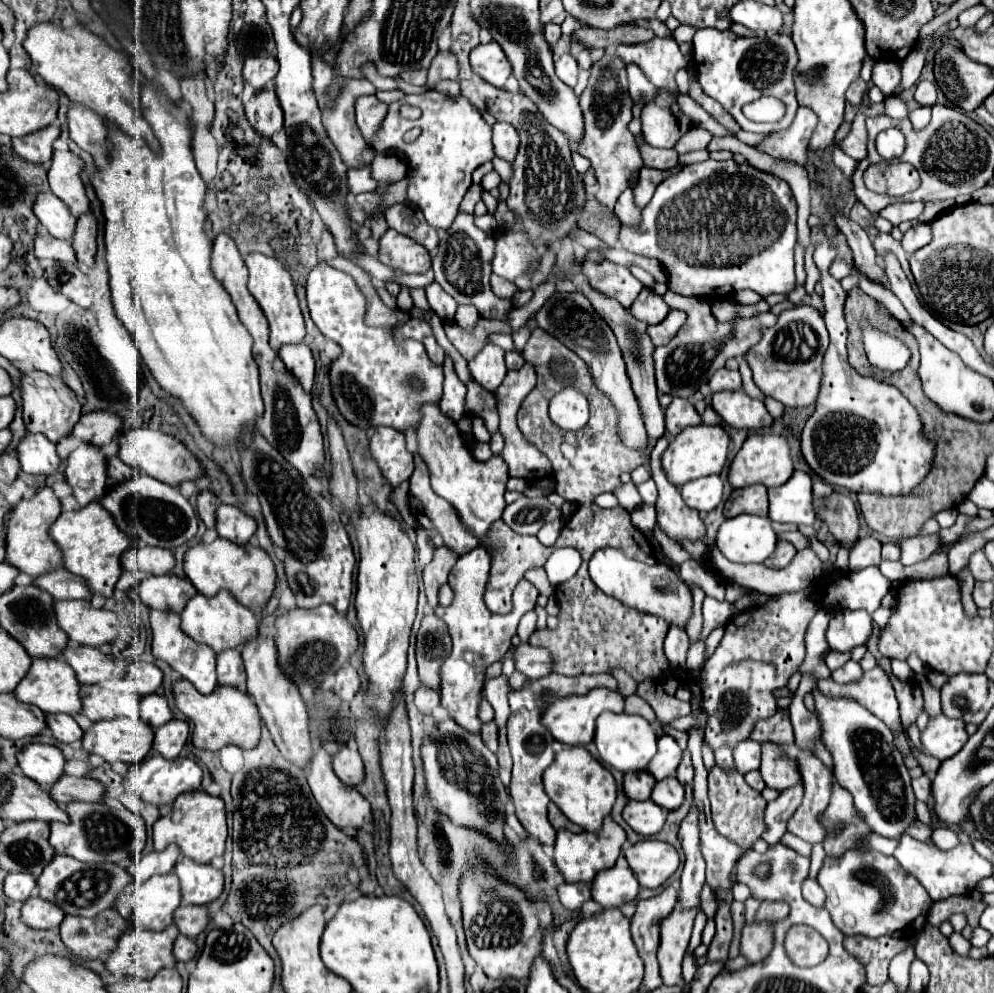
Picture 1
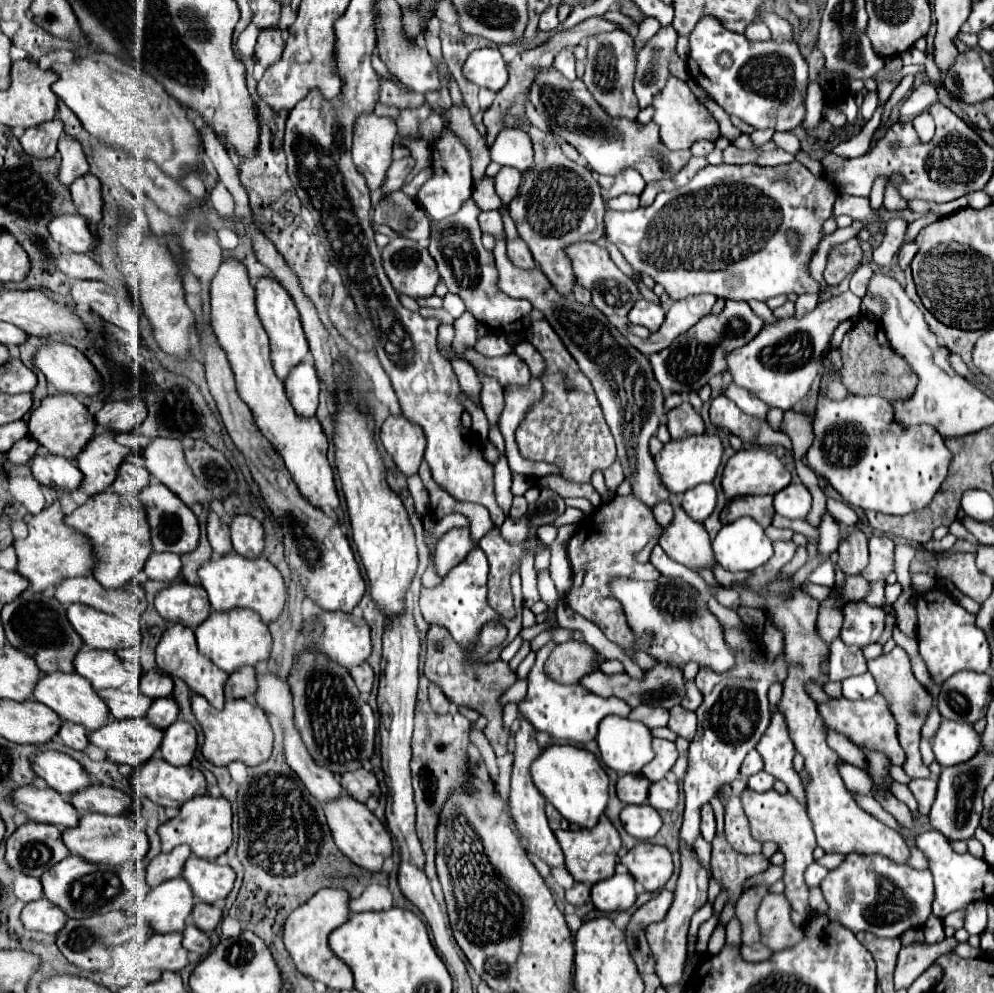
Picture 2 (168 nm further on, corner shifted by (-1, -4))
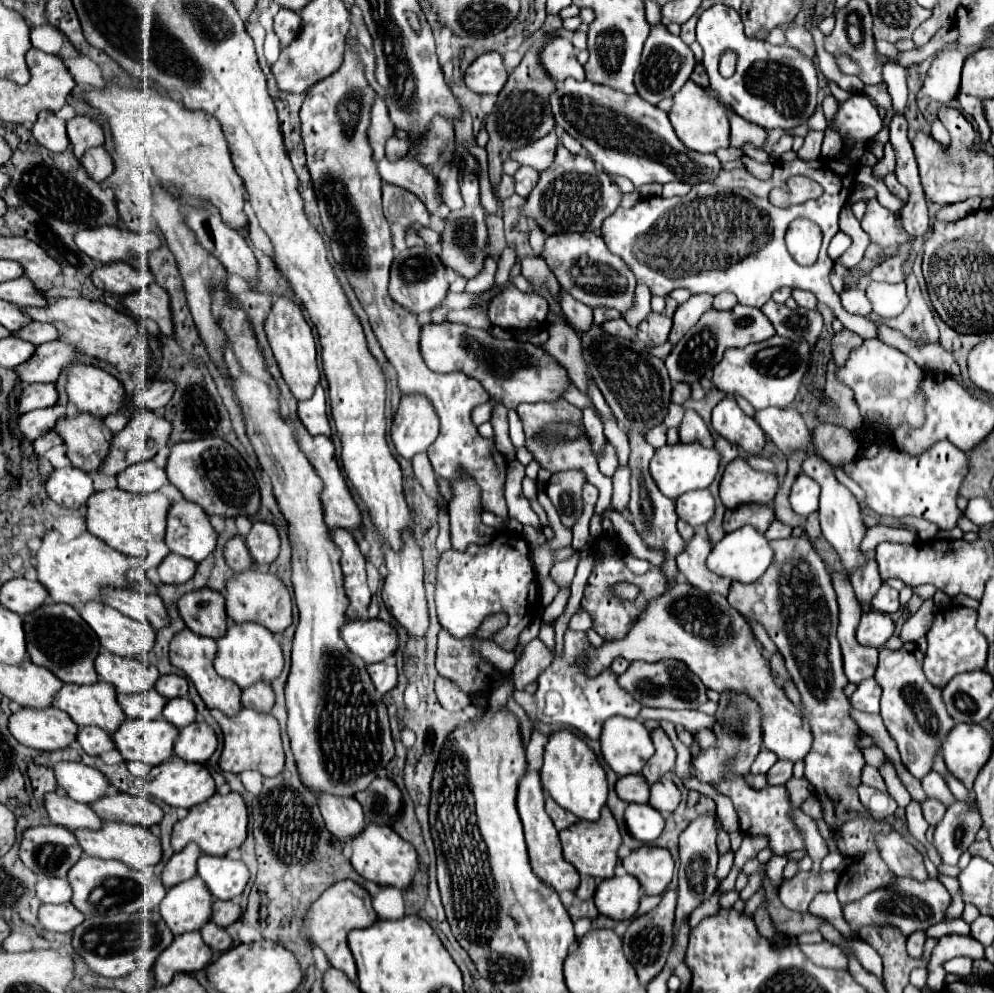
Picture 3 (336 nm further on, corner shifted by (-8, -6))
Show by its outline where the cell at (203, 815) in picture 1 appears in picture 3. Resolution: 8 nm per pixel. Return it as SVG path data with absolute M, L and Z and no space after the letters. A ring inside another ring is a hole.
M215 792L211 798L207 798L205 802L193 806L187 814L187 818L179 820L173 826L173 834L171 834L171 846L175 852L183 850L189 842L197 842L199 848L205 854L211 856L225 856L231 848L239 848L245 838L247 838L247 824L249 824L249 816L247 816L247 806L241 798L241 794L237 792L229 792L227 796L221 796L219 792Z

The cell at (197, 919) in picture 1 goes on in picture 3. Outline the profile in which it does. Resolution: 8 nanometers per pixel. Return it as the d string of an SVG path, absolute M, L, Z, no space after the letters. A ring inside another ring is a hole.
M213 900L213 922L217 926L231 926L233 922L237 922L241 918L241 906L237 900L227 900L227 902L219 902Z

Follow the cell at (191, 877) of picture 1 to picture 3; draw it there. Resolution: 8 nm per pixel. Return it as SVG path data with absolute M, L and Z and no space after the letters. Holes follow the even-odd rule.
M201 854L197 860L197 874L203 878L209 892L219 900L233 900L233 898L241 896L241 892L245 890L245 886L249 882L249 870L247 870L245 862L243 860L231 860L227 856Z

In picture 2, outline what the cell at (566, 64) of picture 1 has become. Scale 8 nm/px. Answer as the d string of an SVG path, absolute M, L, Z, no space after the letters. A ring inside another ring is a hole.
M562 50L562 52L556 56L556 60L554 60L554 68L556 68L558 72L562 72L562 76L568 78L568 80L576 80L574 64L576 64L576 60L574 60L572 50Z

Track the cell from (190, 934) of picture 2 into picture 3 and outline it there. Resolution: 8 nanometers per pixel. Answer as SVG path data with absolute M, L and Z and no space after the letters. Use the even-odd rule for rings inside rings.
M207 922L203 928L201 928L201 934L203 934L203 940L215 950L215 952L225 952L231 948L231 936L217 924L213 922Z

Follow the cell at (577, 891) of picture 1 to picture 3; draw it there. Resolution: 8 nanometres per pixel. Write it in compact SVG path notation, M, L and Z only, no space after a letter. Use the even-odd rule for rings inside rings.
M583 876L583 878L581 878L581 884L579 884L577 892L575 892L575 896L577 896L577 898L581 898L581 900L593 898L595 888L597 888L597 880L595 880L595 878L591 878L591 876Z

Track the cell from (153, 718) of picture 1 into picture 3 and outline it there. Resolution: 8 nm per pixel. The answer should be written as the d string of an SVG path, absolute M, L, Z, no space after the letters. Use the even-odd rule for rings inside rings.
M183 696L183 698L173 698L167 702L165 710L163 710L163 718L167 722L171 722L173 726L177 728L185 728L189 726L197 716L197 710L195 710L195 704Z

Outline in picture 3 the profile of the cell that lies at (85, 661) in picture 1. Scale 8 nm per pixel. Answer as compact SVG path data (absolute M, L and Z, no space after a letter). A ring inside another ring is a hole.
M101 650L95 660L95 670L101 680L111 682L117 692L137 694L147 692L155 686L159 678L159 670L151 664L143 664L137 658L123 658Z

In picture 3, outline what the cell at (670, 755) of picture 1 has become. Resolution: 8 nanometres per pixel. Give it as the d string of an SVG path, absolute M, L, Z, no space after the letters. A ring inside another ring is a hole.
M661 728L651 730L651 740L655 744L655 754L651 756L651 760L647 760L641 774L647 778L649 784L655 784L663 774L673 770L673 766L675 766L675 748L673 748L669 736Z

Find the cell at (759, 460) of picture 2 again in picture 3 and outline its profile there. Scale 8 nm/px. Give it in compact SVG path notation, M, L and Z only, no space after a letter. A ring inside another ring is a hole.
M735 458L723 472L719 498L729 510L741 504L769 504L775 498L777 488L779 482L775 476L757 472L743 458Z

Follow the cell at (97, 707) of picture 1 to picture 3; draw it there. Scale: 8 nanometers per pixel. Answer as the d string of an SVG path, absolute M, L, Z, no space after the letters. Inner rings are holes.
M147 690L143 694L117 694L117 702L121 704L127 718L155 720L161 716L167 698L163 698L157 690Z

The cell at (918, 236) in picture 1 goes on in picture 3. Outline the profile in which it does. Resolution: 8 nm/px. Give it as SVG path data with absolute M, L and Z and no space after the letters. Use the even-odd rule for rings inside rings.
M909 274L905 284L907 284L909 304L907 304L903 314L895 316L893 320L885 320L885 324L899 330L903 336L907 336L909 340L915 340L917 344L923 344L923 342L935 344L935 342L939 342L937 324L933 320L933 314L931 314L929 306L925 304L925 300L921 296L917 278L913 274Z

